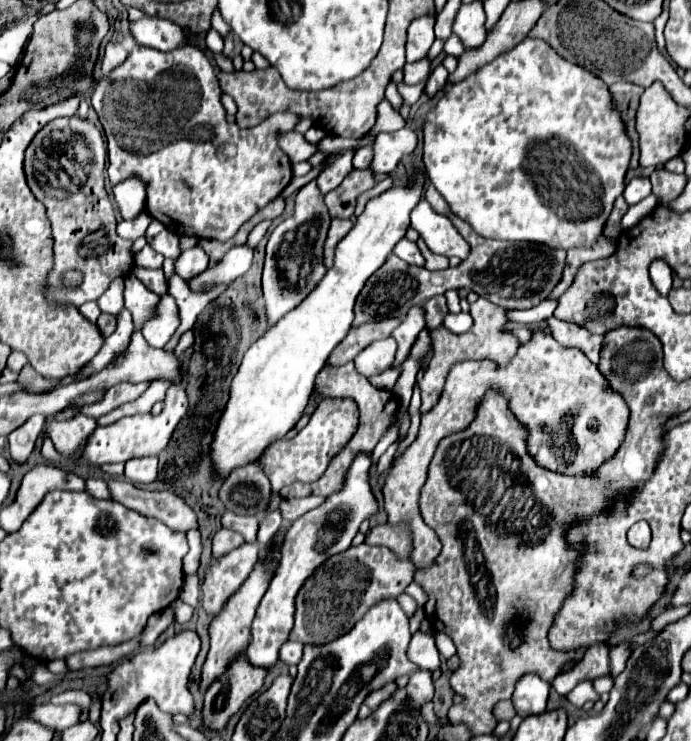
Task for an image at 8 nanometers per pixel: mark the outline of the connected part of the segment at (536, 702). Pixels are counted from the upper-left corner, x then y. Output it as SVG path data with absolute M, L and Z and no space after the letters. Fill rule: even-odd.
M528 674L518 680L512 696L512 704L518 716L526 718L532 714L542 714L546 710L546 702L548 702L548 684L540 680L540 676Z

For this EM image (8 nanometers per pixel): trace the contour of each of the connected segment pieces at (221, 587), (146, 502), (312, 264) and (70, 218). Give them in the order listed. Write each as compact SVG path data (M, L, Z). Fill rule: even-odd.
M244 544L212 560L212 566L202 582L202 606L208 614L218 614L228 596L240 588L256 564L258 552L260 548L256 544Z
M108 480L108 490L112 500L144 516L158 518L172 530L188 532L192 528L198 528L192 508L188 508L188 504L184 504L184 500L172 492L148 492L122 480Z
M308 182L296 196L296 212L292 218L278 224L266 244L266 260L262 274L264 300L268 310L268 324L276 324L284 314L288 314L316 284L322 280L326 268L322 264L322 244L330 228L330 216L324 208L324 196L316 188L316 182Z
M56 118L48 122L32 140L32 144L26 148L24 158L24 174L26 182L32 190L32 194L46 206L46 216L52 224L52 240L54 240L54 266L50 270L52 282L60 280L60 274L68 268L78 268L84 272L84 284L76 292L64 294L64 304L70 304L74 308L80 308L84 302L98 300L108 284L118 278L126 276L132 268L130 258L130 240L124 240L116 234L116 210L104 190L104 168L106 168L106 148L102 134L92 126L86 124L86 130L72 130L70 118Z

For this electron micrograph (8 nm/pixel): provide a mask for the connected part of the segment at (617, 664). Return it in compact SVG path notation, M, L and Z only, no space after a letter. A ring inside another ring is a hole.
M628 642L616 644L616 646L610 648L610 672L612 672L614 676L618 676L618 674L626 668L626 660L628 660L630 654L632 654L630 648L632 648L632 644L628 644Z

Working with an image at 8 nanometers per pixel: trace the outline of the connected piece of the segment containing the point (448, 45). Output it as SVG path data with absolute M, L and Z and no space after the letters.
M452 34L445 42L443 51L446 55L452 55L459 59L464 53L465 48L458 36Z

